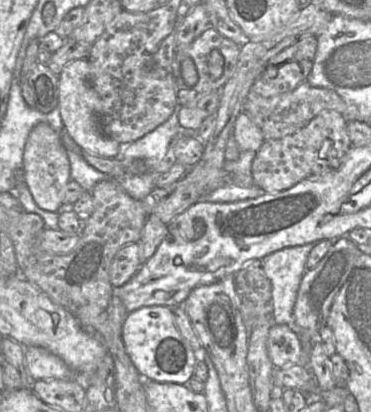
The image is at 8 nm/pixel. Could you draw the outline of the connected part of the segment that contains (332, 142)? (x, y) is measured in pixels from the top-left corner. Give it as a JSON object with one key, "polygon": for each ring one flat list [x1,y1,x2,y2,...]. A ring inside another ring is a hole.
{"polygon":[[323,110,296,133,279,139,265,139,252,163,254,184,264,193,276,193,291,188,309,176,339,168,353,146,347,123,341,113]]}

